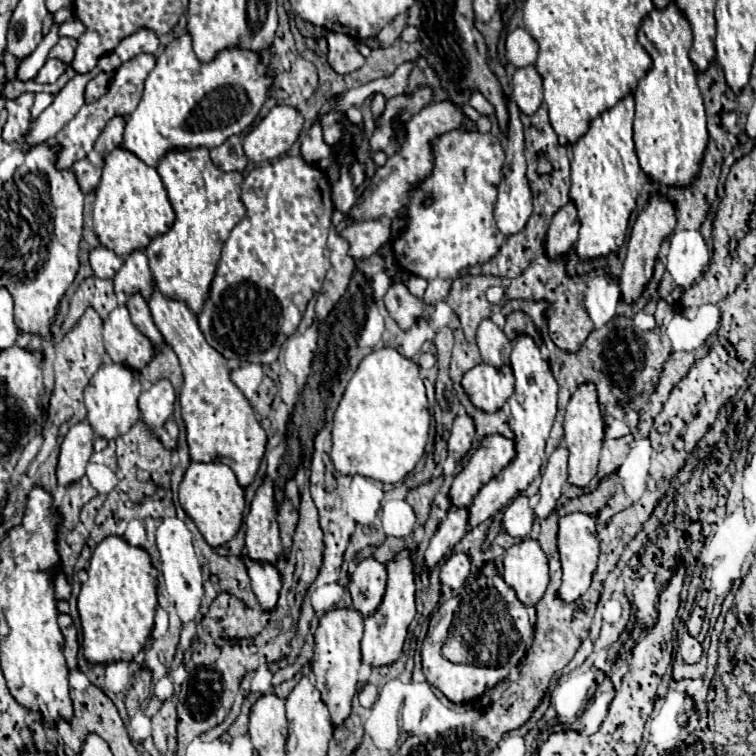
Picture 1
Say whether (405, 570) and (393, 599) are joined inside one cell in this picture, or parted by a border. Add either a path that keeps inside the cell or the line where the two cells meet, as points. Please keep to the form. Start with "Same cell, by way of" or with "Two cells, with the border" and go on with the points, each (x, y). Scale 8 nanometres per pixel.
Same cell, by way of (397, 585)

